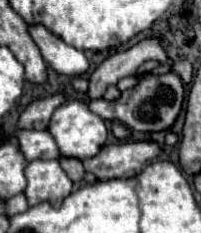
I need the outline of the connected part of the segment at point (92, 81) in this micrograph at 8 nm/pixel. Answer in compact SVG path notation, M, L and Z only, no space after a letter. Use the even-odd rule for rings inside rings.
M145 39L127 51L107 57L89 77L89 99L101 99L109 85L115 85L119 79L133 75L139 69L139 65L143 65L149 59L157 59L161 63L167 61L167 55L159 39Z

